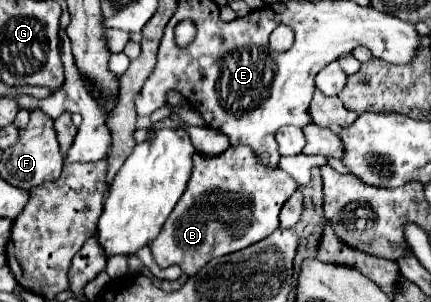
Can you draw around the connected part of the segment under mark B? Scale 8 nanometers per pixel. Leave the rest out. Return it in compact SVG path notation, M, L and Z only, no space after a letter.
M248 146L228 148L226 152L212 158L194 154L194 168L192 168L192 178L188 182L188 188L178 200L170 218L164 222L160 236L152 240L150 244L152 256L160 268L178 264L184 274L194 276L196 272L200 272L200 268L204 268L204 264L208 264L208 260L248 248L260 242L262 238L266 238L268 234L272 234L278 228L278 214L282 204L296 190L298 190L296 182L286 172L282 172L280 168L266 168L264 164L260 164L256 160L256 154Z

